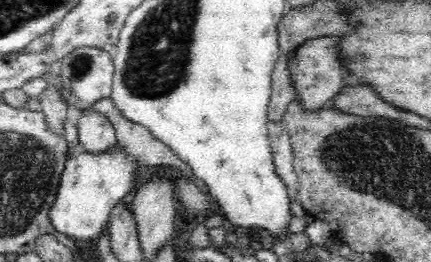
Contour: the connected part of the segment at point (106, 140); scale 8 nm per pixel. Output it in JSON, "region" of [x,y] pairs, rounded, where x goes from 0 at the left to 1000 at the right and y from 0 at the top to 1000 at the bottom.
{"region":[[[218,412],[188,427],[179,489],[183,569],[200,580],[253,580],[274,550],[269,489]]]}

